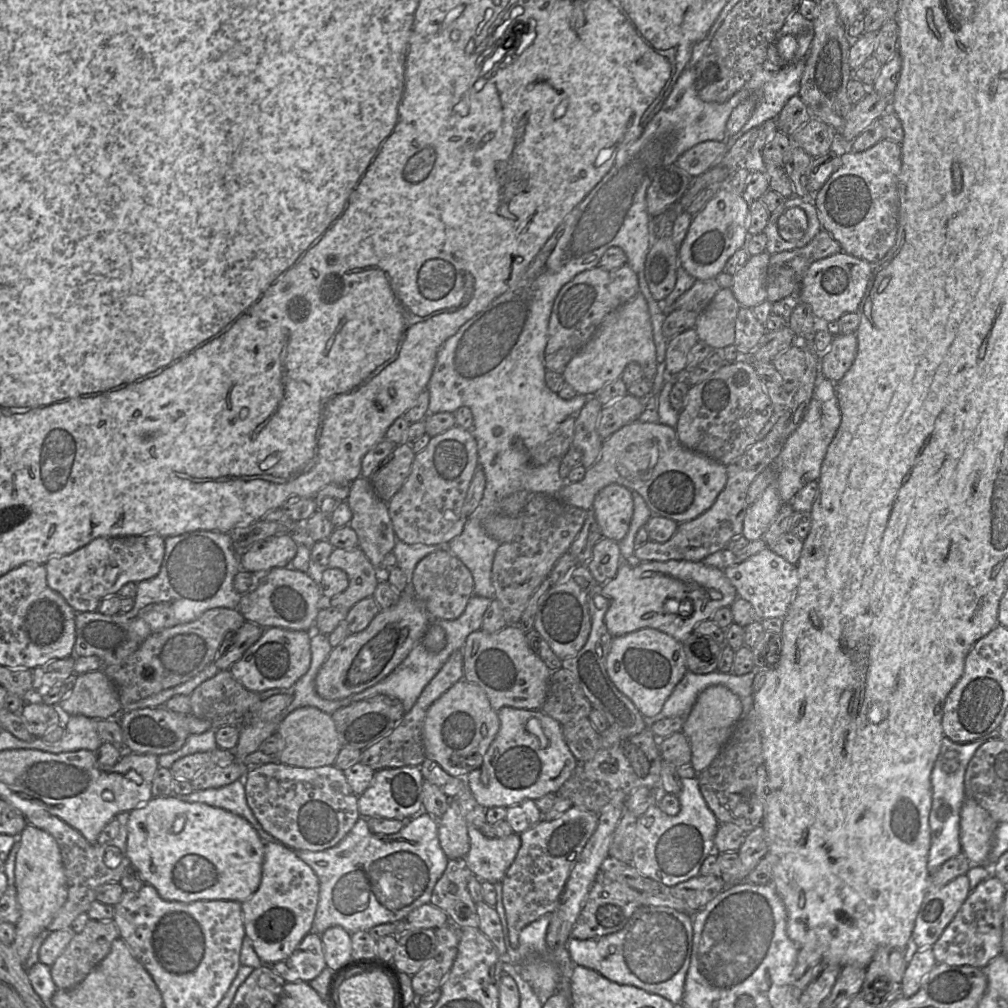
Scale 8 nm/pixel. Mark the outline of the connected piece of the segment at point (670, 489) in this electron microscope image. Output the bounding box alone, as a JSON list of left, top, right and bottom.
[557,420,726,523]

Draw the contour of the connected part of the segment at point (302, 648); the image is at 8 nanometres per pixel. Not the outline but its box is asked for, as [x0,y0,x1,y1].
[228,627,314,693]

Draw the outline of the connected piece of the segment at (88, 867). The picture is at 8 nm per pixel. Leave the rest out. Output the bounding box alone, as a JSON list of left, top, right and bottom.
[26,812,131,932]

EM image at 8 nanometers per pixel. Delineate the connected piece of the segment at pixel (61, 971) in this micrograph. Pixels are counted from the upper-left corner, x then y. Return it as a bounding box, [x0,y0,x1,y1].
[50,919,119,989]

